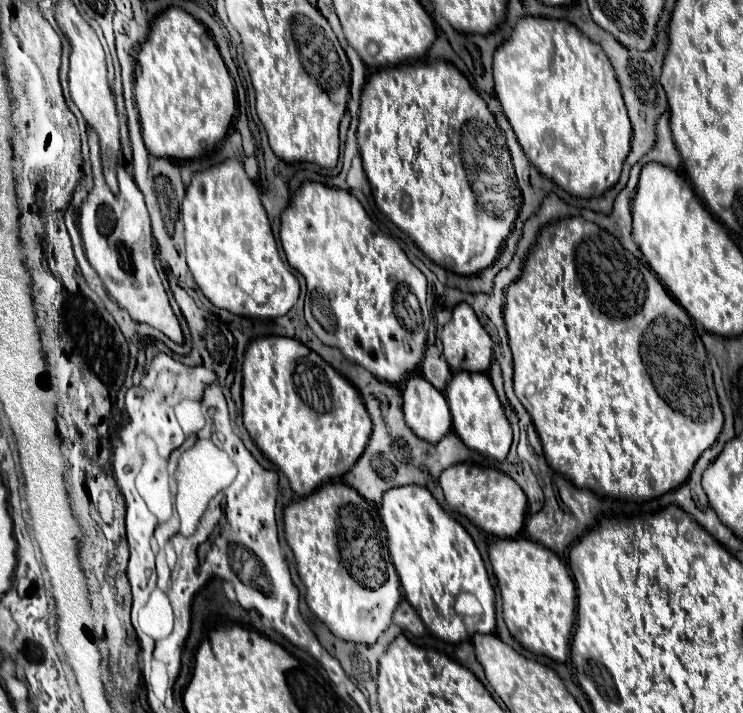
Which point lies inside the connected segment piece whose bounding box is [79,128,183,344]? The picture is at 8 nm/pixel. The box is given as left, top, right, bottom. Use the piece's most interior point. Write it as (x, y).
(116, 232)

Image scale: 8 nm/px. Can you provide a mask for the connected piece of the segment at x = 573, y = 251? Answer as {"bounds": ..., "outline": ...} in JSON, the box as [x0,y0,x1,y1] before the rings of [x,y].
{"bounds":[503,216,723,502],"outline":[[[575,216],[575,218],[551,222],[545,228],[541,228],[525,260],[519,280],[515,280],[505,292],[503,318],[505,318],[505,328],[509,334],[509,348],[513,352],[515,394],[519,402],[525,406],[525,410],[529,412],[537,428],[549,466],[555,472],[569,478],[577,488],[587,488],[599,496],[645,502],[645,500],[663,496],[669,490],[679,488],[689,478],[699,456],[709,446],[715,444],[723,428],[723,412],[721,412],[717,394],[713,390],[713,376],[711,376],[705,348],[701,342],[699,342],[699,348],[695,346],[697,332],[689,314],[669,296],[665,286],[659,282],[659,278],[651,272],[651,268],[643,260],[635,258],[629,250],[621,246],[621,242],[613,234],[599,228],[597,224],[587,222],[581,216],[579,218]]]}

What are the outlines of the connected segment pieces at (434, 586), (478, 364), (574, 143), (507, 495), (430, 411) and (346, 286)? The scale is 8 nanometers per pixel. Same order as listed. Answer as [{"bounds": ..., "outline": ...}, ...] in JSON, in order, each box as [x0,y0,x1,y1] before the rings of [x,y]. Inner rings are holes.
[{"bounds":[381,486,495,642],"outline":[[[397,486],[391,488],[383,494],[381,500],[381,518],[387,530],[387,546],[389,546],[389,554],[393,560],[393,566],[397,568],[401,586],[405,590],[407,600],[411,602],[411,606],[417,610],[417,614],[421,616],[421,620],[425,622],[425,626],[439,636],[445,642],[461,642],[461,640],[469,640],[471,634],[489,634],[495,630],[495,592],[493,586],[489,582],[489,574],[485,570],[483,558],[473,542],[473,538],[465,532],[465,528],[455,522],[441,506],[439,502],[433,498],[433,494],[427,488],[419,488],[419,486]],[[461,592],[471,592],[479,598],[481,606],[483,606],[483,616],[479,618],[459,618],[453,610],[455,598]]]},{"bounds":[441,302,493,372],"outline":[[[461,302],[453,308],[451,320],[443,326],[441,342],[453,372],[487,372],[493,356],[493,342],[469,304]]]},{"bounds":[493,16,631,198],"outline":[[[523,16],[515,24],[509,40],[495,50],[493,76],[495,96],[501,102],[503,114],[527,158],[543,176],[579,198],[601,196],[617,184],[631,148],[631,122],[613,66],[595,42],[587,40],[567,20]]]},{"bounds":[439,464,527,538],"outline":[[[455,464],[443,470],[439,484],[445,492],[447,504],[459,514],[467,516],[481,530],[499,538],[515,538],[523,528],[527,496],[519,488],[519,484],[507,474],[495,468],[483,468],[475,464]]]},{"bounds":[403,374,451,442],"outline":[[[413,374],[405,382],[403,412],[407,426],[427,442],[439,442],[451,430],[445,396],[433,384],[427,384],[421,374]]]},{"bounds":[281,182,431,384],"outline":[[[303,182],[295,194],[295,198],[291,200],[291,204],[285,208],[285,212],[281,214],[281,244],[283,244],[283,250],[285,250],[285,256],[289,260],[289,264],[299,272],[303,274],[303,278],[307,280],[307,300],[305,300],[305,320],[309,324],[309,328],[315,332],[315,336],[327,344],[327,346],[335,346],[339,348],[347,360],[351,362],[357,362],[361,364],[363,368],[367,368],[373,376],[377,378],[383,378],[391,384],[403,380],[411,370],[417,368],[417,364],[421,362],[423,358],[423,352],[425,352],[425,342],[427,342],[427,330],[429,330],[429,324],[431,324],[431,314],[429,314],[429,308],[427,308],[427,278],[423,276],[423,272],[411,264],[411,260],[407,258],[407,254],[401,250],[401,246],[385,236],[375,224],[373,220],[367,216],[365,208],[361,206],[361,202],[347,190],[339,190],[339,188],[329,188],[329,186],[323,186],[319,182]]]}]

